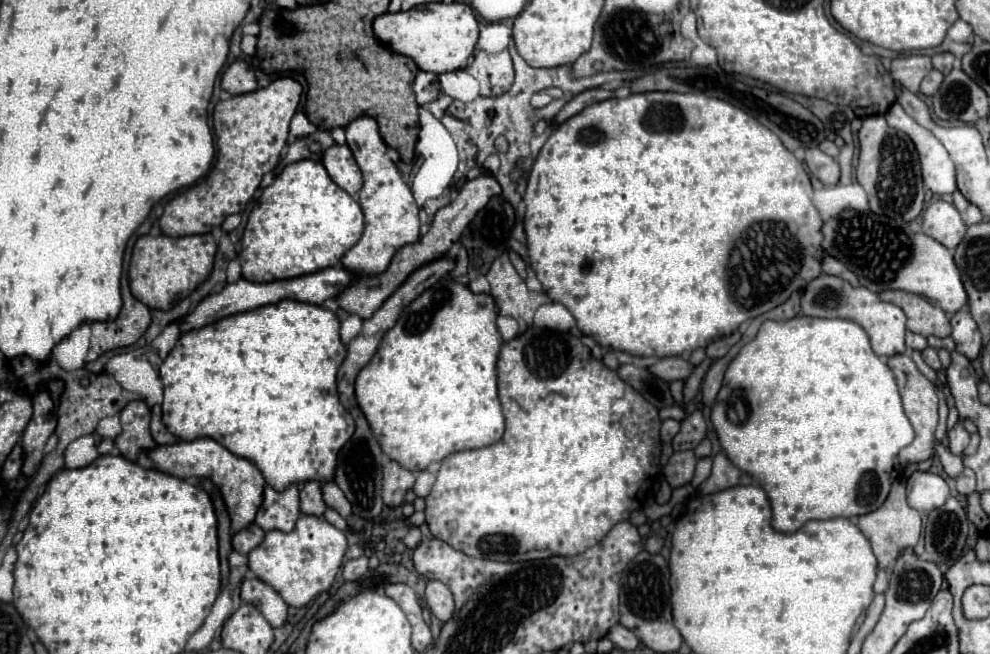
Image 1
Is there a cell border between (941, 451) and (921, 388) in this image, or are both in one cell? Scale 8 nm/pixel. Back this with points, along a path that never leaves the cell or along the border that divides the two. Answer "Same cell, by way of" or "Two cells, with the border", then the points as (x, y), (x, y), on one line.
Two cells, with the border (934, 457), (933, 448), (935, 443), (935, 432), (939, 425), (939, 399)

